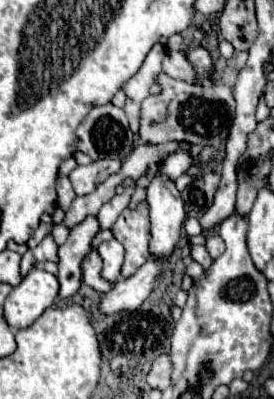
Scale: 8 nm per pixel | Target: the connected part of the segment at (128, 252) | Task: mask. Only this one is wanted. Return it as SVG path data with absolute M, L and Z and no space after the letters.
M141 202L135 210L125 208L121 216L117 218L115 226L111 228L113 236L123 244L125 248L125 262L121 268L121 276L127 278L137 272L139 266L143 266L149 258L149 216L147 216L147 204Z

